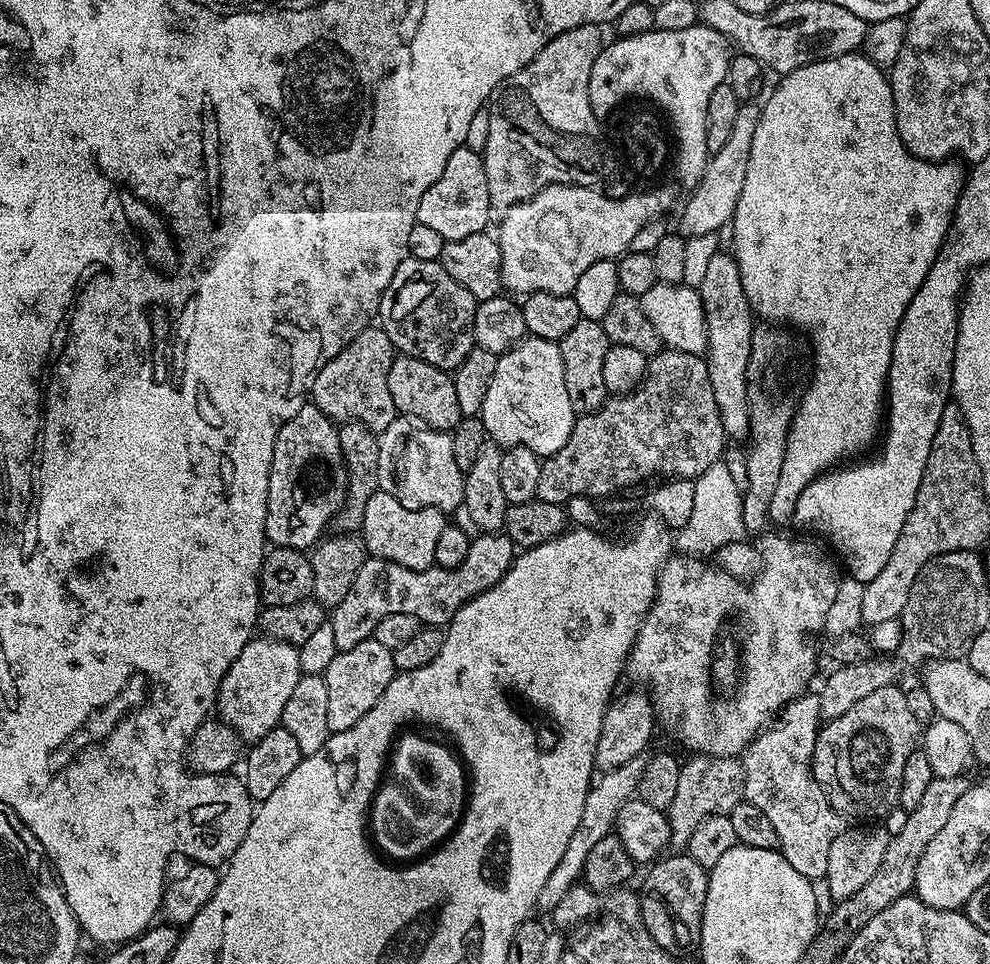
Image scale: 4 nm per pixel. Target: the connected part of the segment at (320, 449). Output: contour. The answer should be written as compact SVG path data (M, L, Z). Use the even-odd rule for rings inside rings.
M306 402L302 406L302 410L298 410L298 414L294 414L294 418L290 418L278 430L278 438L274 442L274 458L270 466L270 486L268 487L268 509L266 510L266 530L264 535L269 545L278 548L299 548L301 550L311 549L320 543L322 537L329 531L330 525L333 523L334 517L340 513L340 508L344 504L344 499L348 496L348 467L344 461L342 454L342 442L340 441L340 429L326 414L322 414L322 410L318 410L316 405Z

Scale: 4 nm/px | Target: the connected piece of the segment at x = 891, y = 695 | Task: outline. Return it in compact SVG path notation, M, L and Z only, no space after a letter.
M888 684L882 690L874 690L874 694L862 698L862 702L850 706L846 714L828 720L821 727L812 755L812 777L820 783L828 795L830 806L841 817L857 816L857 821L860 822L879 821L887 816L888 811L899 805L902 769L906 766L906 758L917 751L921 739L922 725L909 709L905 689L896 684Z

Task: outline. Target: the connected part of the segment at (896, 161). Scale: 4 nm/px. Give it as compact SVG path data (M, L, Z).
M851 52L833 60L807 64L795 72L785 72L779 80L780 85L772 93L767 93L768 101L763 101L763 111L758 118L758 126L754 129L750 162L746 166L746 182L742 182L742 194L738 194L738 206L734 210L730 225L730 251L738 262L738 274L742 274L742 290L746 290L746 298L753 313L761 321L791 326L796 330L805 328L812 335L810 364L816 369L813 372L811 369L810 379L803 389L800 403L796 406L792 424L788 427L786 458L782 460L782 474L778 476L776 498L768 507L768 519L773 525L791 525L798 498L802 498L802 490L806 490L806 486L810 486L810 482L814 482L822 473L837 467L841 462L859 457L856 455L866 451L872 443L875 445L881 435L894 334L902 322L902 314L906 314L906 306L910 306L910 298L918 294L918 286L922 286L930 266L936 261L936 256L944 245L948 227L951 226L952 216L956 212L960 191L964 188L966 172L965 169L960 169L956 162L938 166L935 160L920 160L909 154L896 129L896 103L892 97L891 79L886 75L885 69L880 68L868 56Z

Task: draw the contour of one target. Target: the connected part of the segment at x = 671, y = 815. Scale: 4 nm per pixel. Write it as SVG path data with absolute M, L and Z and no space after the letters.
M696 754L691 758L681 763L678 791L666 810L672 831L670 844L676 850L687 849L690 834L698 830L698 822L711 816L726 816L744 800L744 766L737 757Z

